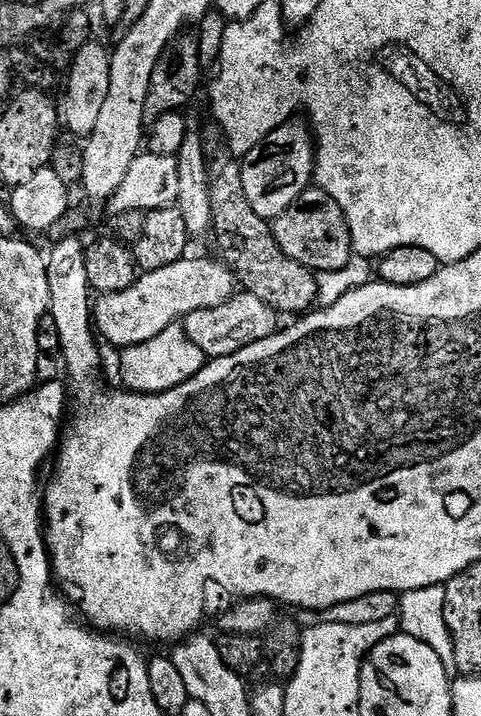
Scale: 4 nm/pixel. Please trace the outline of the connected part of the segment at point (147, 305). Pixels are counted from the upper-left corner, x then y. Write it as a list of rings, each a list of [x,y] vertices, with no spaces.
[[[186,256],[171,266],[162,266],[162,270],[137,275],[126,290],[103,293],[94,304],[94,328],[116,350],[133,348],[136,344],[150,342],[150,338],[156,338],[162,330],[194,310],[221,305],[235,292],[236,279],[226,264],[214,258]]]

